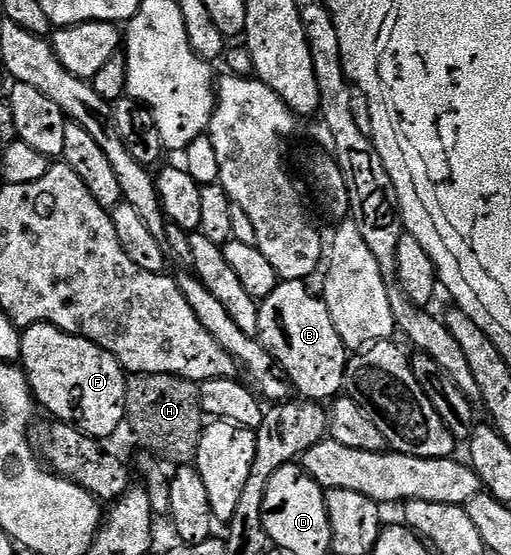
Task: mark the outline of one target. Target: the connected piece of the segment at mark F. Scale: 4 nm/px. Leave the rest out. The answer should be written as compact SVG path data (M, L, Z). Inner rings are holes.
M37 323L21 332L22 353L20 366L26 372L37 404L47 411L59 423L69 423L77 427L84 435L90 435L96 440L106 441L109 435L118 431L118 426L126 423L126 380L127 372L118 364L118 359L112 353L100 349L90 339L82 335L64 333L51 323Z

